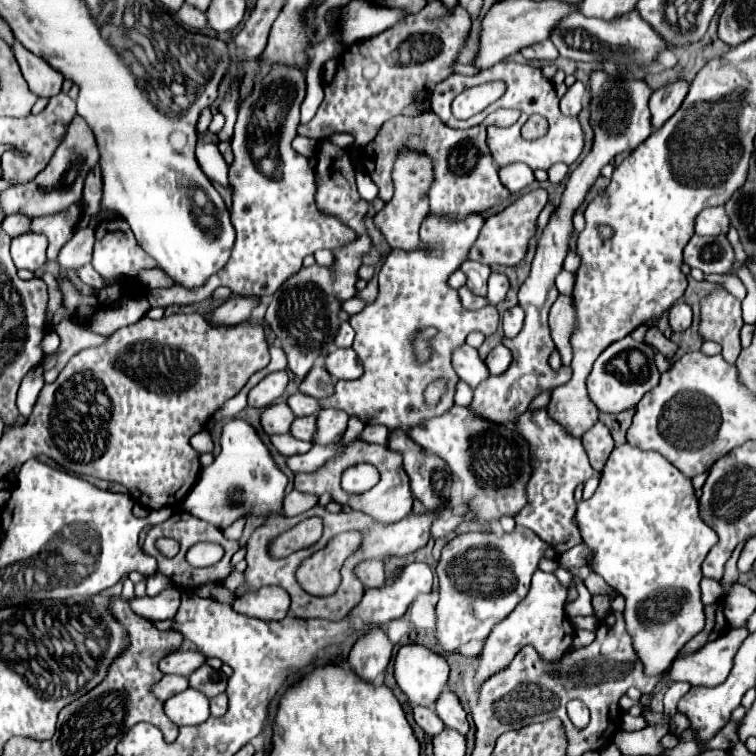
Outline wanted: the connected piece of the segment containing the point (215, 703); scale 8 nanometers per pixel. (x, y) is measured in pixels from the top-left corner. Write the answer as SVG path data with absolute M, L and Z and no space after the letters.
M219 694L209 700L211 716L223 716L227 712L227 694Z

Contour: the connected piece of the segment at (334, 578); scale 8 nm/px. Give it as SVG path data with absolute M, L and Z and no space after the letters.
M347 532L339 538L331 538L325 548L311 554L303 566L297 568L297 584L313 596L329 596L339 586L339 568L345 558L361 544L359 532Z

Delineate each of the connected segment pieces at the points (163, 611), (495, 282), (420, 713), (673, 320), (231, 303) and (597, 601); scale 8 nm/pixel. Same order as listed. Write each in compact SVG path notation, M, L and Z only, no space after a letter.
M167 588L161 594L149 598L131 598L127 600L127 604L131 606L131 610L147 620L169 620L175 616L175 610L179 608L179 590L177 588Z
M491 272L491 276L489 276L489 292L487 292L489 302L495 306L505 298L505 294L507 294L507 276L499 274L499 272Z
M415 706L413 708L413 714L415 714L415 722L425 730L425 734L429 736L435 736L441 732L441 728L445 726L441 722L441 718L431 710L431 708L425 708L425 706Z
M677 302L669 308L669 326L673 328L673 332L683 332L691 326L691 308L685 302Z
M243 296L229 298L211 312L209 322L211 326L235 326L247 320L251 314L251 308L255 308L257 304L259 304L257 298L243 298Z
M601 594L599 596L593 596L591 604L593 604L593 610L595 610L597 620L603 620L603 616L609 614L609 596L601 596Z

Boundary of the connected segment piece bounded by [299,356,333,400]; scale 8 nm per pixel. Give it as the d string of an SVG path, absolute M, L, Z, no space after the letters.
M323 356L316 360L309 374L303 378L303 382L299 384L299 392L313 396L317 400L327 398L333 392L333 382L331 382L331 376L327 376Z

